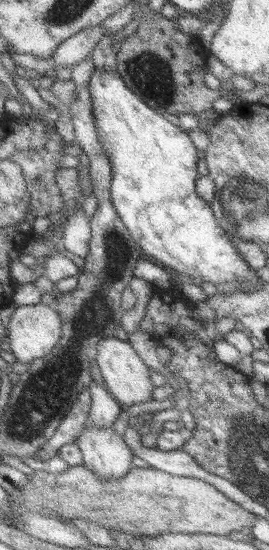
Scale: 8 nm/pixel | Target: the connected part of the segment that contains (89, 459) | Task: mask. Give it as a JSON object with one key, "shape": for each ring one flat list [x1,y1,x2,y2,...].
{"shape":[[88,420,73,440,81,455,81,466,100,480,117,480,132,467,133,455,112,427,92,427]]}

